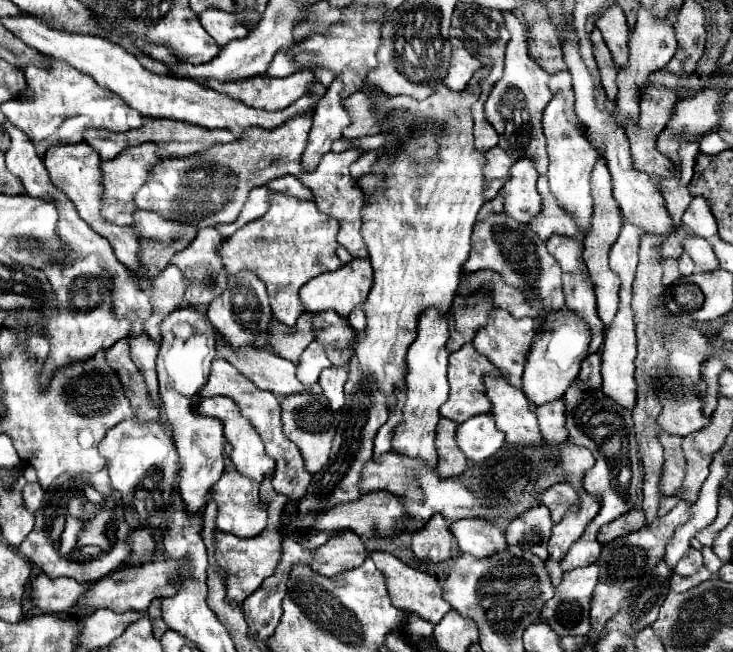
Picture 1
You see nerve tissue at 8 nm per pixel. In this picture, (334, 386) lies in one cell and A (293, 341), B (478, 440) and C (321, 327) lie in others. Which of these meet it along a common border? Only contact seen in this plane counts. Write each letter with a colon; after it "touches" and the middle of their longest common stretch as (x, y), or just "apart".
A: apart
B: apart
C: touches (338, 364)

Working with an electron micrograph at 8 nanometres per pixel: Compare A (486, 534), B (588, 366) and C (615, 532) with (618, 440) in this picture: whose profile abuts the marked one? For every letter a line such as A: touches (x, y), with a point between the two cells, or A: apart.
A: apart
B: touches (587, 386)
C: touches (608, 523)

